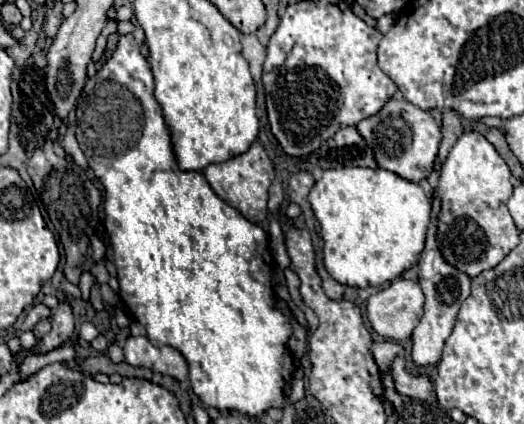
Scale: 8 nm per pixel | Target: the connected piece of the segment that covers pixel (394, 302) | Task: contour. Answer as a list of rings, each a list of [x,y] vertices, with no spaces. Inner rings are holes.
[[[398,278],[392,280],[388,288],[380,290],[378,294],[372,294],[366,302],[366,316],[374,328],[374,332],[378,332],[384,338],[390,340],[408,340],[414,332],[414,328],[418,326],[420,318],[422,318],[422,306],[424,306],[424,294],[418,286],[418,282],[406,280],[406,278]]]

